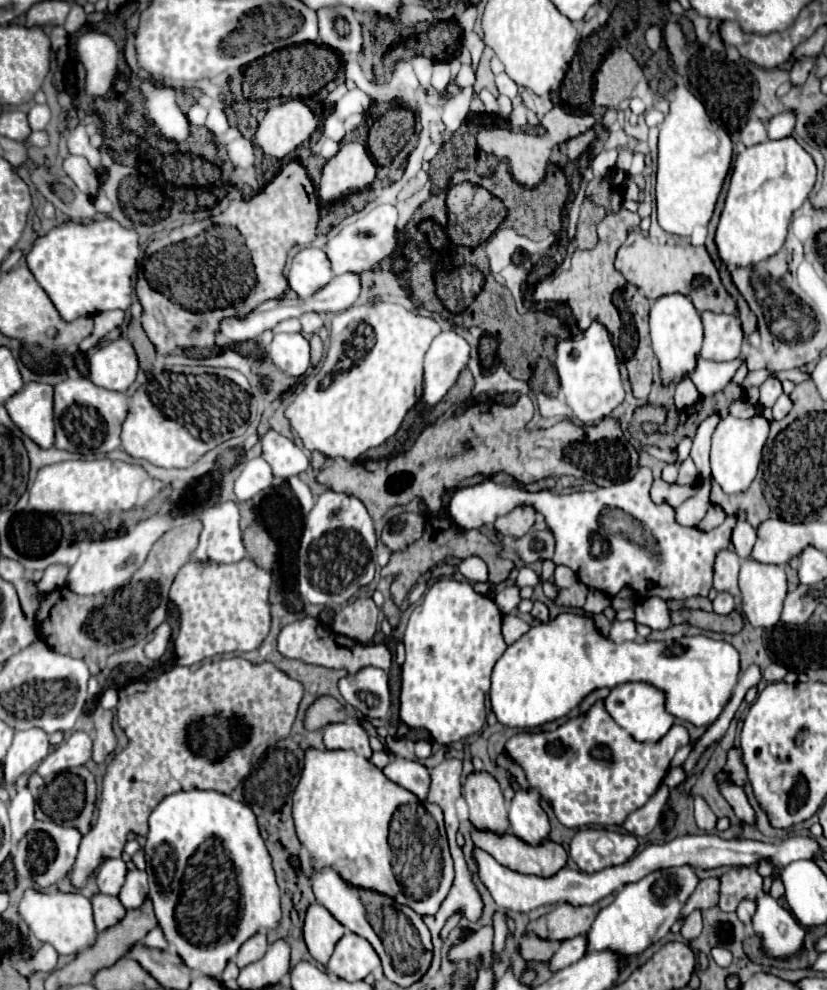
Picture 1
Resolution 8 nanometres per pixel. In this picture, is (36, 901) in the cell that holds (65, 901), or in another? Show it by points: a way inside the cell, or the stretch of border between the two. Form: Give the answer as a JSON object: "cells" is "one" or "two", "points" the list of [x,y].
{"cells":"one","points":[[51,904]]}

